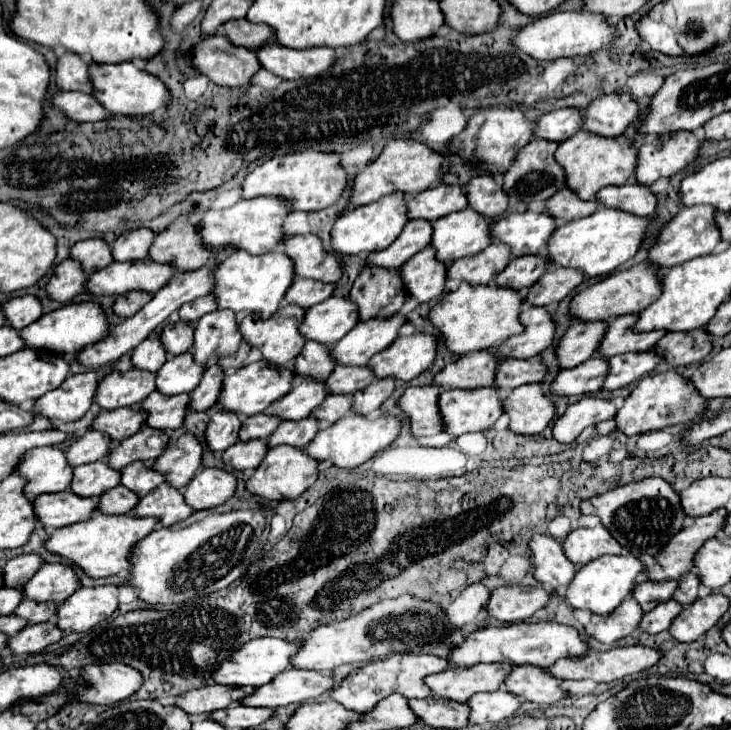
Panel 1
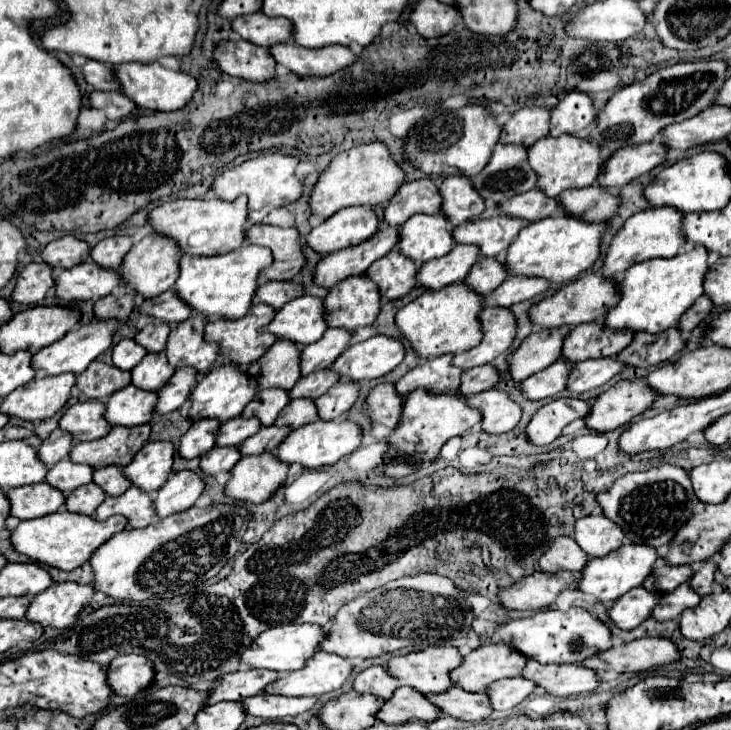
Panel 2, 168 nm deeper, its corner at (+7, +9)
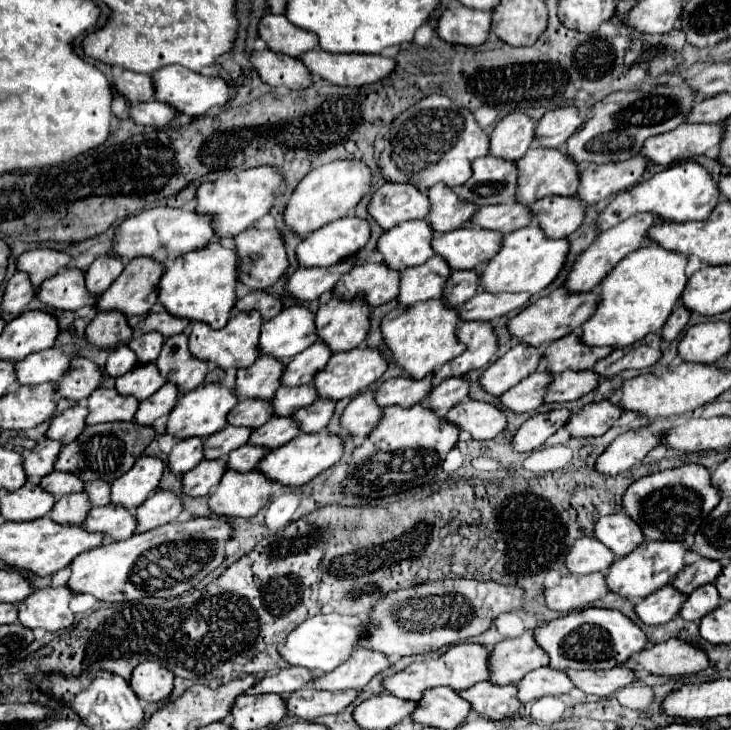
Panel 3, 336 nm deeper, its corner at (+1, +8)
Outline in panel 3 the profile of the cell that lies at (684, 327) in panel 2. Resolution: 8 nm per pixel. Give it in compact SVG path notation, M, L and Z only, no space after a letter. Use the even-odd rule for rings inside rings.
M677 305L675 307L675 311L673 311L673 315L669 317L669 321L665 323L665 327L663 327L663 341L667 341L667 343L671 343L671 341L675 341L681 333L683 333L683 329L687 327L687 323L689 323L689 319L691 319L691 311L685 307L685 305Z

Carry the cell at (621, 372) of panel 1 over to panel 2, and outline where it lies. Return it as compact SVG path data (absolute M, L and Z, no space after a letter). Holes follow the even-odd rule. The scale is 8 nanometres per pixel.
M601 358L601 360L591 360L591 362L577 362L569 374L567 380L567 390L581 394L593 388L601 388L607 384L613 376L617 376L625 364L621 364L615 358Z

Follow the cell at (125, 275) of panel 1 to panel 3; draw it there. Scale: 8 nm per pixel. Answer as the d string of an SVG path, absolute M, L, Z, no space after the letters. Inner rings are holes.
M69 267L57 275L53 275L49 281L41 283L39 287L39 299L51 307L51 309L69 309L77 311L81 307L95 307L99 297L87 291L85 287L85 271L77 267Z

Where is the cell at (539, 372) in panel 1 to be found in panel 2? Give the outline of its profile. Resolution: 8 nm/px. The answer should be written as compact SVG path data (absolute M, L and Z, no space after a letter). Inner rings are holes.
M491 364L477 366L477 368L471 368L471 370L463 372L463 378L461 378L461 384L459 384L457 392L459 392L459 396L471 396L471 394L493 388L497 384L497 380L499 380L497 370Z

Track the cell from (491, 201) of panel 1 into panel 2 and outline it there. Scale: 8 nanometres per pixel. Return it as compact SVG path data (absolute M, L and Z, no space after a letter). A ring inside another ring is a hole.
M449 176L439 184L439 194L443 198L441 212L453 224L475 220L485 210L483 198L475 192L471 182L465 176Z

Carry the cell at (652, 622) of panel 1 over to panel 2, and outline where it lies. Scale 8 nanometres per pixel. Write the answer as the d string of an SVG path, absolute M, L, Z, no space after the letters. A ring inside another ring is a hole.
M683 584L675 592L663 596L663 600L653 610L653 618L659 622L677 620L683 614L683 610L695 608L699 602L701 602L701 596L695 590L691 590L689 584Z

